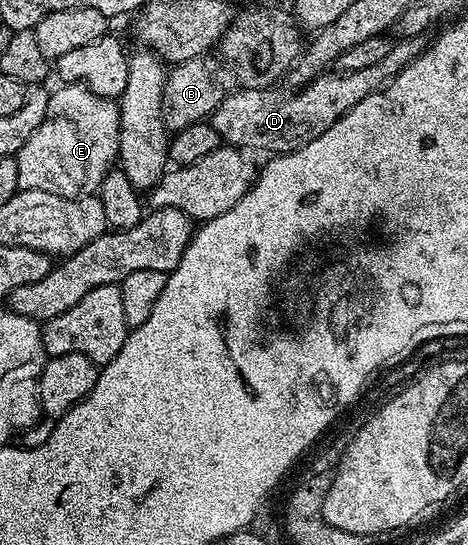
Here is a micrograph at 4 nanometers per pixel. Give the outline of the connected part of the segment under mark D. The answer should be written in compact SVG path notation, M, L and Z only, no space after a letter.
M420 38L397 39L386 58L377 65L343 74L329 71L303 85L293 96L271 96L268 90L240 88L221 99L219 106L212 111L210 123L214 130L218 130L225 145L241 150L253 148L256 152L267 154L293 152L306 142L326 134L326 130L330 130L342 114L392 81L425 47L425 41Z

